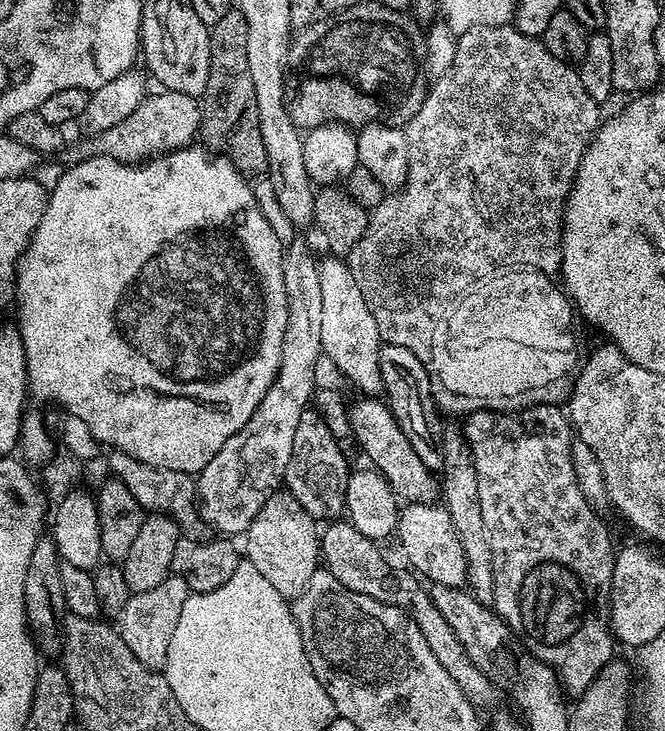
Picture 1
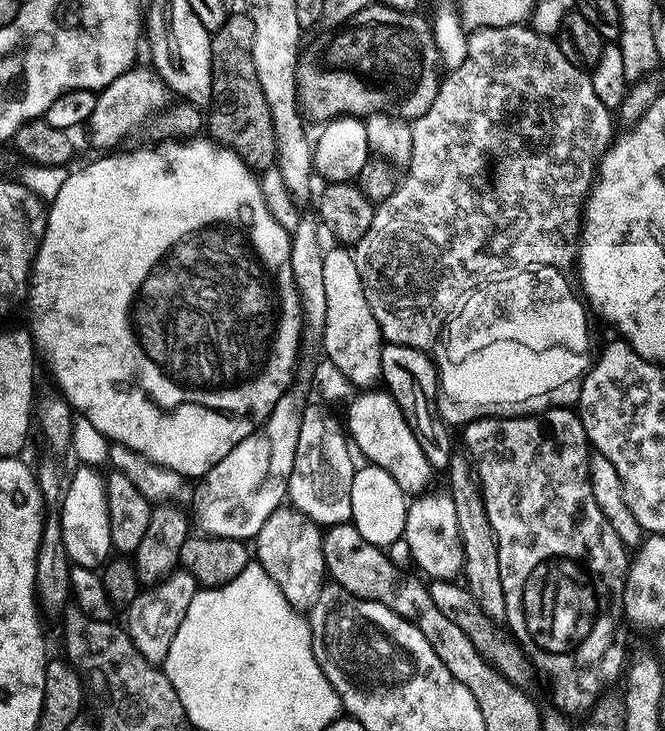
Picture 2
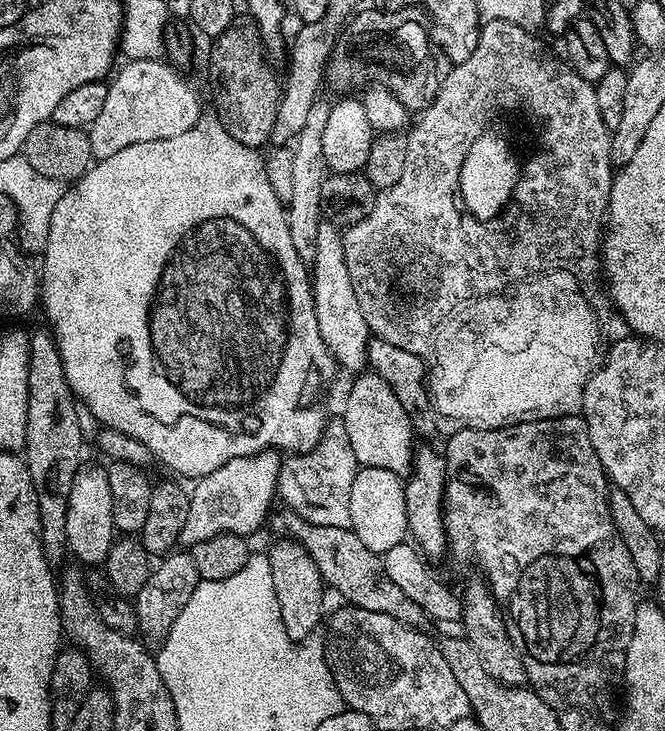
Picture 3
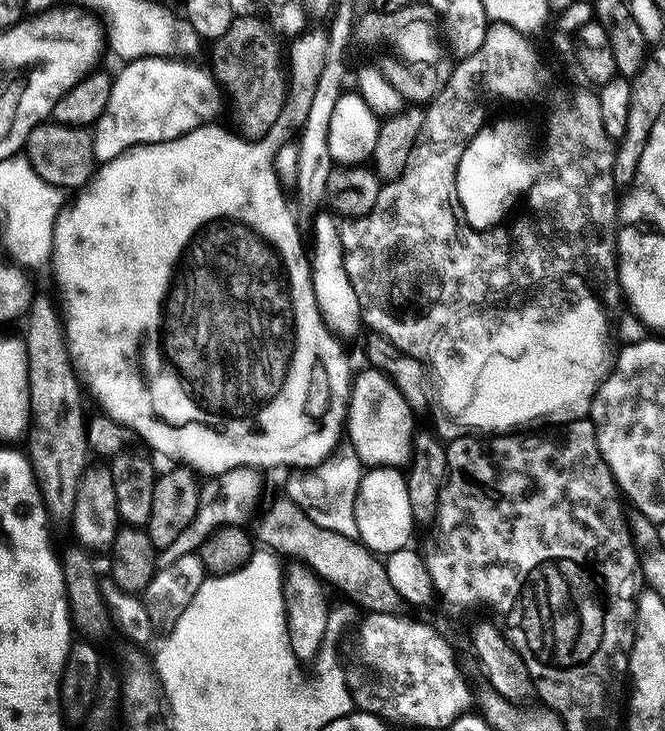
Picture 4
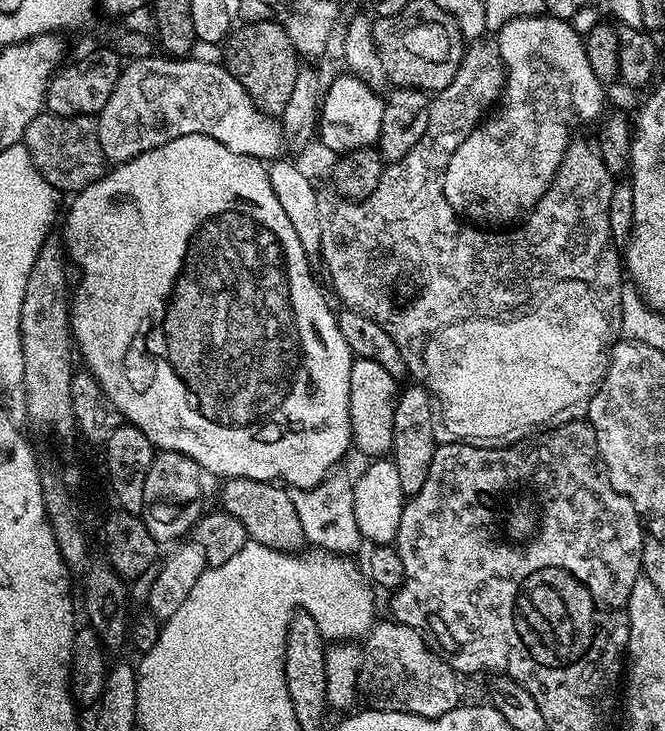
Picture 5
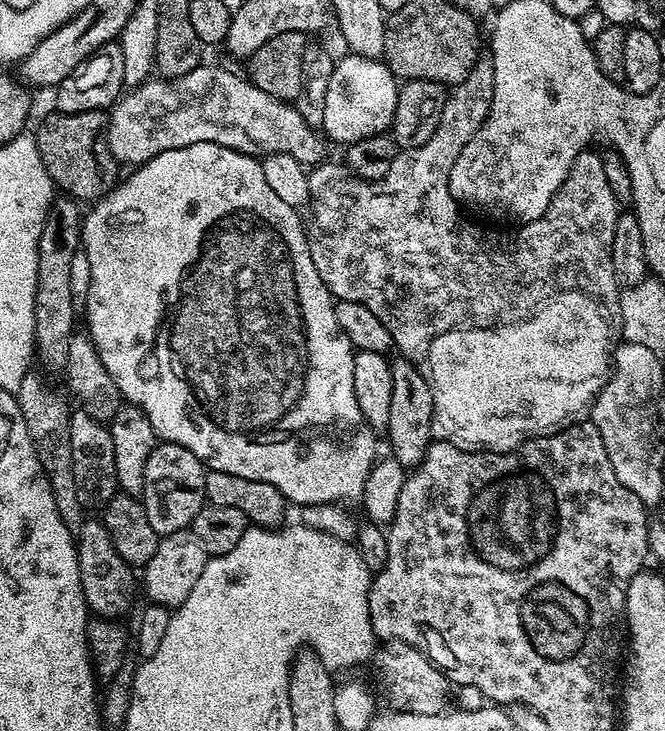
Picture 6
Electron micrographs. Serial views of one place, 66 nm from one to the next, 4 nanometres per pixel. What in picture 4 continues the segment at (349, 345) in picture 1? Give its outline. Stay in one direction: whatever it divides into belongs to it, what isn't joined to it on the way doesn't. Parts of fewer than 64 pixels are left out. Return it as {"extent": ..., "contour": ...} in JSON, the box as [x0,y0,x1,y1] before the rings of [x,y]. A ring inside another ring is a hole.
{"extent":[309,211,362,338],"contour":[[[327,211],[315,216],[312,224],[312,244],[310,240],[309,264],[311,266],[311,284],[314,286],[315,301],[328,327],[339,337],[345,338],[362,326],[357,295],[350,286],[344,268],[344,251],[337,219]]]}

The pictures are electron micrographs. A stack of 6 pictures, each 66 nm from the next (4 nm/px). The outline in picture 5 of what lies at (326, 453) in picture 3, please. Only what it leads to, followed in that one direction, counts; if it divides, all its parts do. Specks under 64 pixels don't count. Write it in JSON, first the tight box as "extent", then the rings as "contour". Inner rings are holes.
{"extent":[291,474,362,554],"contour":[[[329,474],[318,486],[297,488],[291,493],[294,509],[302,524],[304,539],[317,549],[337,554],[356,554],[362,545],[357,519],[354,514],[355,490],[351,476]]]}

